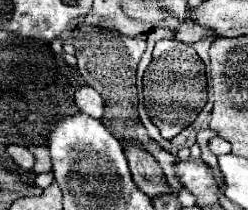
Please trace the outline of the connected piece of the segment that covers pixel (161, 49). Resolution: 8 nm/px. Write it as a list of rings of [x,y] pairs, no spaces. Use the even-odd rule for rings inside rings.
[[[159,40],[153,50],[153,60],[143,74],[143,98],[151,122],[159,128],[165,140],[175,138],[185,130],[207,102],[205,64],[197,52],[179,40]]]

